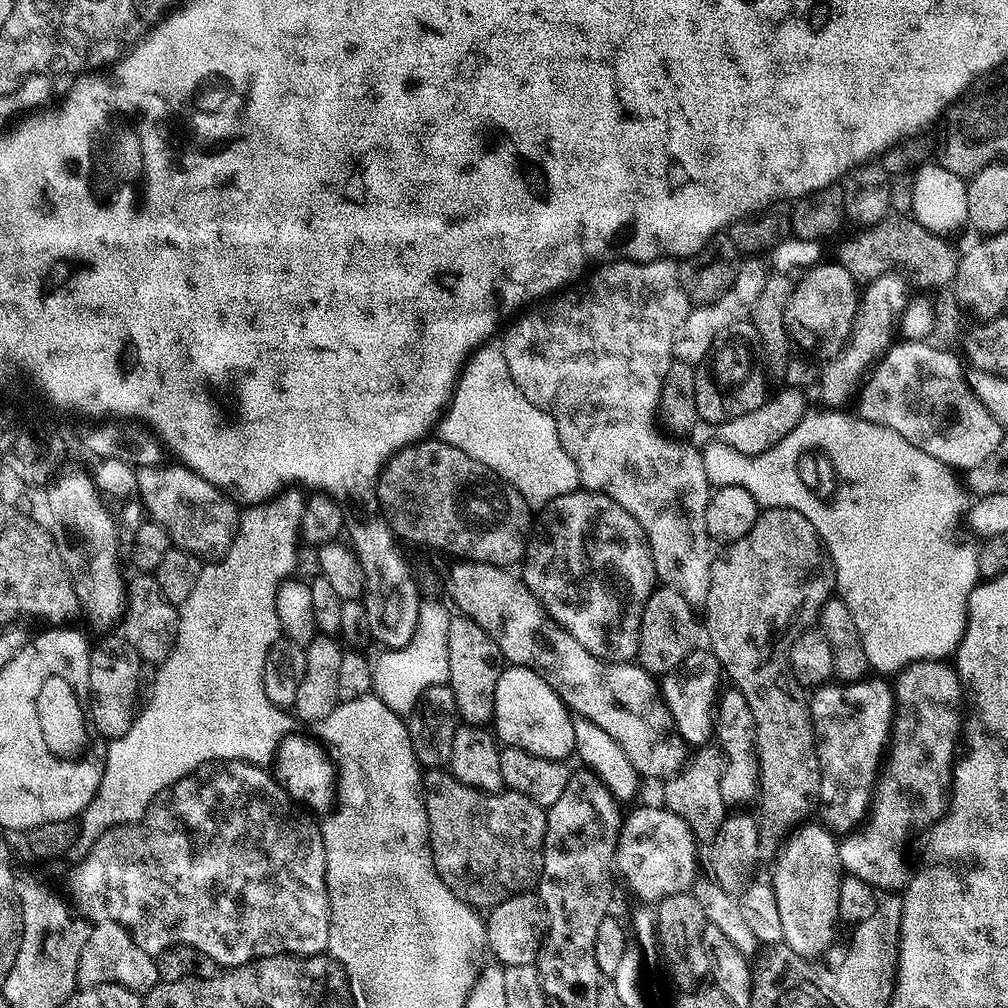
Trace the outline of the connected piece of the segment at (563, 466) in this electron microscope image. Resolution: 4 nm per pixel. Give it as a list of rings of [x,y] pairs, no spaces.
[[[488,347],[477,348],[468,357],[468,363],[464,365],[460,379],[456,382],[452,399],[448,401],[448,407],[440,417],[439,439],[445,440],[450,446],[458,446],[458,450],[470,454],[470,458],[482,462],[482,466],[486,466],[491,472],[510,482],[514,490],[518,490],[518,494],[522,494],[522,498],[530,506],[537,506],[536,504],[547,506],[554,498],[565,496],[568,492],[575,492],[581,487],[576,463],[564,443],[558,438],[554,418],[549,412],[534,406],[534,402],[530,402],[526,394],[518,390],[510,374],[510,366],[504,357],[503,347]]]

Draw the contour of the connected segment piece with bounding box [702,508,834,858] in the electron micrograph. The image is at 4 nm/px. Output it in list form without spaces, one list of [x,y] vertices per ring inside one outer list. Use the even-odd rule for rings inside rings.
[[[789,508],[763,509],[751,530],[721,552],[724,553],[712,561],[710,590],[702,602],[704,624],[708,627],[711,655],[715,656],[727,679],[729,676],[737,684],[733,685],[746,698],[750,714],[754,714],[756,757],[760,767],[757,850],[761,857],[772,858],[779,853],[798,822],[807,817],[804,815],[811,810],[812,800],[814,804],[820,790],[820,755],[816,753],[816,736],[812,733],[810,704],[788,667],[788,647],[795,636],[817,623],[820,609],[833,595],[834,573],[814,526],[798,514],[798,510]]]

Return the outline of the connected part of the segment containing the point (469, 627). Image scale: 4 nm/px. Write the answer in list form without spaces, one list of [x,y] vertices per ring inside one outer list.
[[[453,615],[448,621],[448,661],[447,684],[452,688],[459,719],[464,724],[487,725],[494,717],[494,690],[498,690],[502,671],[502,657],[494,638],[469,616]]]

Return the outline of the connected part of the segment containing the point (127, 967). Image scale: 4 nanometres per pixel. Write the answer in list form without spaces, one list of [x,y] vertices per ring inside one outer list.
[[[113,920],[99,921],[89,931],[86,942],[80,947],[76,978],[84,986],[121,984],[123,988],[133,990],[147,990],[161,983],[158,968],[150,953],[139,948],[132,935]]]

